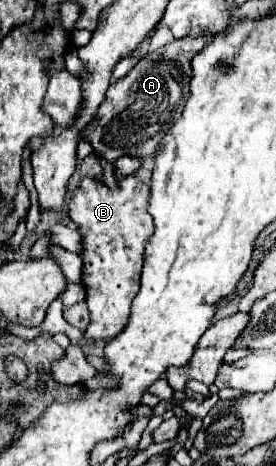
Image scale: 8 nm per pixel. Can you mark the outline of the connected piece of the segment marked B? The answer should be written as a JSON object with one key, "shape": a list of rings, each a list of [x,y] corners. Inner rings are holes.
{"shape":[[[84,178],[70,194],[68,216],[82,224],[84,238],[84,288],[90,308],[90,326],[84,332],[86,340],[112,340],[124,330],[130,318],[130,306],[140,290],[140,274],[144,262],[144,244],[154,232],[152,216],[148,214],[150,186],[140,180],[124,178],[116,190],[98,184],[94,178]]]}

